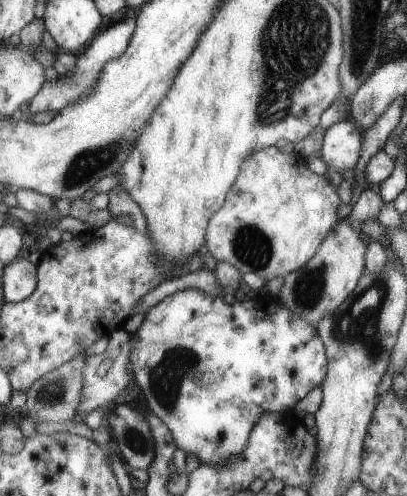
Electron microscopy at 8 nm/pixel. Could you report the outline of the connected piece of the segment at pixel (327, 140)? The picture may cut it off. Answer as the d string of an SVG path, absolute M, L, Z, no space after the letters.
M352 120L340 121L326 131L320 158L342 175L353 172L364 147L362 139L360 129Z

